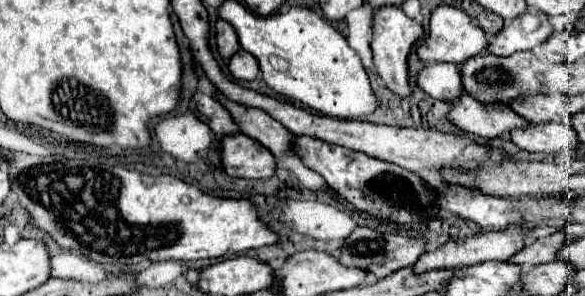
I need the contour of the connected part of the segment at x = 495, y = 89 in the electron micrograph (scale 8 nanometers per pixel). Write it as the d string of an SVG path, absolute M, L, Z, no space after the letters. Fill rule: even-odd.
M516 52L508 58L500 58L494 54L478 54L470 60L466 60L464 64L460 64L460 74L462 74L462 84L464 90L476 98L478 102L484 104L494 104L494 102L502 102L508 104L520 96L532 96L532 94L540 94L542 84L538 80L538 76L544 72L544 64L532 54L532 52Z

